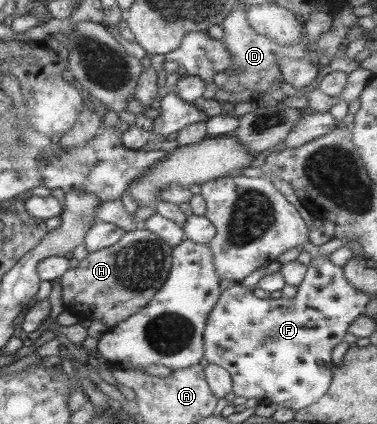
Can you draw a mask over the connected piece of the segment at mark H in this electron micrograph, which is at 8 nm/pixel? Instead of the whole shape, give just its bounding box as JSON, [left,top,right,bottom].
[58,228,171,329]

